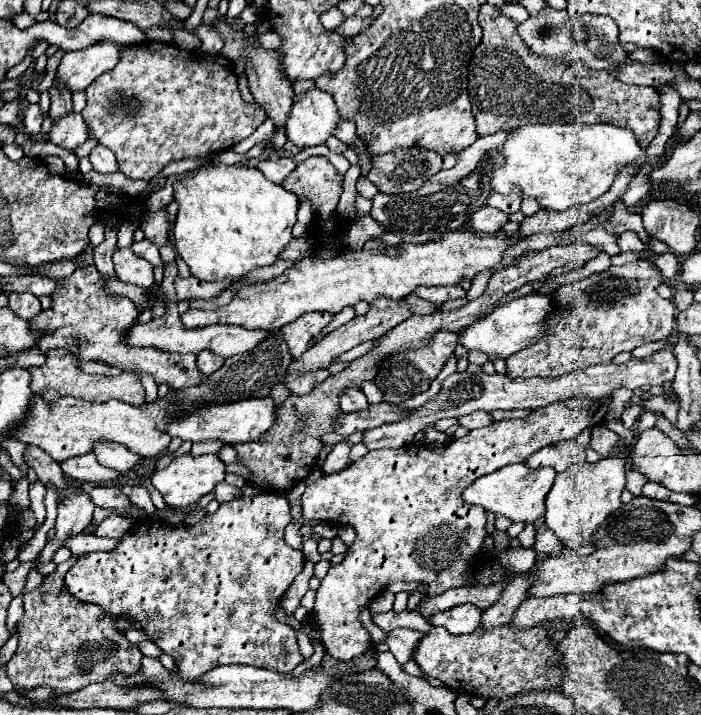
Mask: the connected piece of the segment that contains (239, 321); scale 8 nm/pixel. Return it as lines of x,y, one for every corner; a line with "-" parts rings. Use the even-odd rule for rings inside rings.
453,232
449,236
443,236
441,242
429,242
429,244
403,244
403,246
387,246
379,238
369,240
361,250
357,252
343,252
331,260
321,260
317,256
313,258
303,258
291,268
287,268
281,276
273,278
271,282
265,284
251,284
245,286
237,292
237,296
223,308
217,308
213,312
205,310
193,310
189,308
185,314
181,314
181,322
185,328
203,328
211,324
235,324
243,328
261,328
269,332
277,332
281,326
297,320
299,316
307,312
331,312
337,314
345,306
355,306
359,300
373,302
379,296
385,296
389,300
401,300
407,294
411,294
417,286
449,286
457,284
461,278
473,278
485,268
491,268
493,272
511,266
511,260
505,260
503,254
509,246
515,242
509,242
509,236
491,236
491,234
477,234
477,232

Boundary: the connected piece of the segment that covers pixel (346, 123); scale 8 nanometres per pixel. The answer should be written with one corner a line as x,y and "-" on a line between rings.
339,118
339,126
335,128
335,136
337,136
341,142
357,142
359,146
365,148
363,140
359,140
359,138
355,136
355,124
353,124
351,120
343,120
343,118

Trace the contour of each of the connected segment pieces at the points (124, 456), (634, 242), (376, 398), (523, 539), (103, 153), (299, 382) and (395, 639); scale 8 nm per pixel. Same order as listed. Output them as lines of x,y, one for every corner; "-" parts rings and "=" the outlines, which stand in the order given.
109,440
95,442
93,444
93,454
97,456
97,462
101,466
113,468
113,470
117,470
121,474
133,470
141,460
137,454
129,452
125,446
117,444
117,442
109,442
=
627,230
627,232
619,234
619,236
617,236
617,244
619,244
619,248
621,248
623,252
629,252
629,250
631,250
631,252
637,252
637,254
649,258
649,252
645,252
643,242
639,240
639,236
637,236
633,230
=
369,380
369,382
363,382
361,390
363,390
363,394
367,396
369,404
379,404
379,402
383,400
383,396
381,396
381,392
379,392
379,388
375,386
375,382
373,382
373,380
=
532,522
525,523
525,529
519,534
518,539
524,548
533,549
536,531
=
97,144
97,148
91,150
89,160
91,160
95,172
109,174
109,172
115,172
117,170
117,160
115,160
113,152
109,152
109,148
105,148
101,144
=
321,370
321,372
313,372
313,374
303,374
303,376
293,374
293,376
287,378
287,384
285,386
293,394
303,396
303,394
309,394
315,388
315,384
321,384
325,378
329,378
329,370
=
397,628
387,634
385,644
389,646
389,652
397,658
399,664
405,664
407,660
413,658
413,644
421,640
423,632
419,630
409,630
409,628

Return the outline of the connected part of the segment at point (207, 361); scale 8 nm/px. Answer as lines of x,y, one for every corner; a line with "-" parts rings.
199,352
197,354
197,366
201,368
203,374
211,374
211,372
217,372
221,366
223,366
223,358
221,356
213,356
211,352

